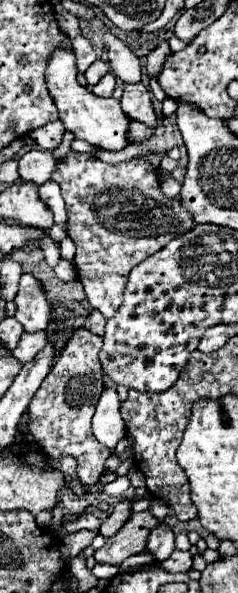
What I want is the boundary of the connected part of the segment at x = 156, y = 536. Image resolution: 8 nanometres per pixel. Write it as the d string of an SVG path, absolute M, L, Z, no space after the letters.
M157 523L147 537L147 549L153 553L153 557L157 561L163 561L175 549L173 539L175 539L175 535L173 535L171 527L167 523Z

